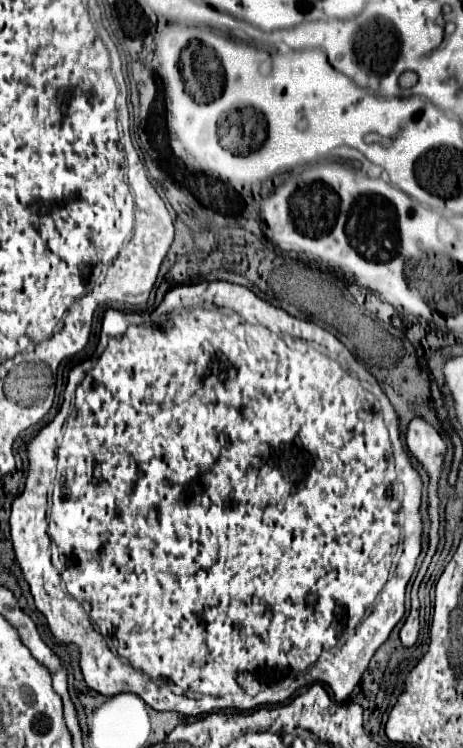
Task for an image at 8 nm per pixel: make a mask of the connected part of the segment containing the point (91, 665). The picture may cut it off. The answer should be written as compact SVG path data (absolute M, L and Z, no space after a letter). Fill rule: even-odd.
M199 281L195 285L184 283L174 286L166 293L163 301L152 312L138 313L107 309L103 315L98 344L93 356L89 359L89 363L95 363L95 365L89 371L83 373L83 379L81 379L81 383L75 385L75 389L69 389L71 393L67 393L67 401L59 409L57 417L44 427L36 437L33 437L33 440L27 445L26 453L27 459L29 459L27 481L25 481L25 489L23 489L21 495L17 495L13 499L11 523L9 523L11 525L11 539L13 539L15 555L17 555L17 561L19 561L21 569L23 569L25 581L31 587L31 595L35 599L35 607L47 617L47 623L49 623L53 635L61 643L65 643L65 645L73 643L73 645L79 647L79 651L81 651L81 671L83 671L83 677L85 677L87 685L91 689L95 689L97 693L107 695L107 697L113 697L113 695L119 695L119 693L135 693L147 705L151 705L155 711L177 711L181 715L203 715L203 713L215 713L219 709L243 709L245 711L245 709L253 709L255 705L279 705L285 699L289 699L299 687L307 687L311 683L325 683L325 685L329 685L333 695L335 695L335 701L345 701L351 695L351 691L355 689L355 685L359 683L359 679L361 679L363 671L367 669L373 653L387 641L391 629L405 615L405 587L407 587L407 583L411 579L416 559L421 553L423 533L423 523L419 513L423 487L421 475L413 467L409 453L401 445L399 417L397 417L393 405L389 403L389 399L385 397L385 393L373 375L372 386L366 386L366 389L374 389L373 393L371 393L371 413L369 413L369 391L365 391L363 385L361 385L362 383L357 379L357 377L363 377L361 371L364 363L329 331L315 323L311 323L311 321L297 319L297 317L289 315L283 309L277 309L277 307L265 303L263 299L257 297L257 295L244 286L226 281ZM54 487L55 491L53 491L53 505L51 505L50 515L47 497ZM51 539L53 539L53 543L59 549L59 553L57 553L59 561L53 561Z

